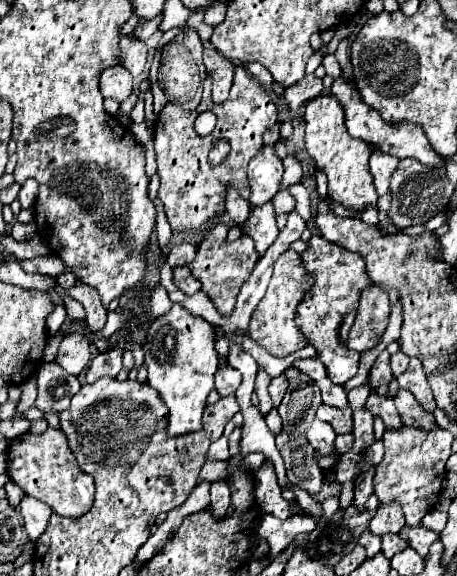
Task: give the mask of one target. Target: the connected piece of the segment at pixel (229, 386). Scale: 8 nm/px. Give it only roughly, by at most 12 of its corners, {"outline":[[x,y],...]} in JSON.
{"outline":[[228,364],[216,372],[216,390],[230,396],[240,386],[242,376]]}

